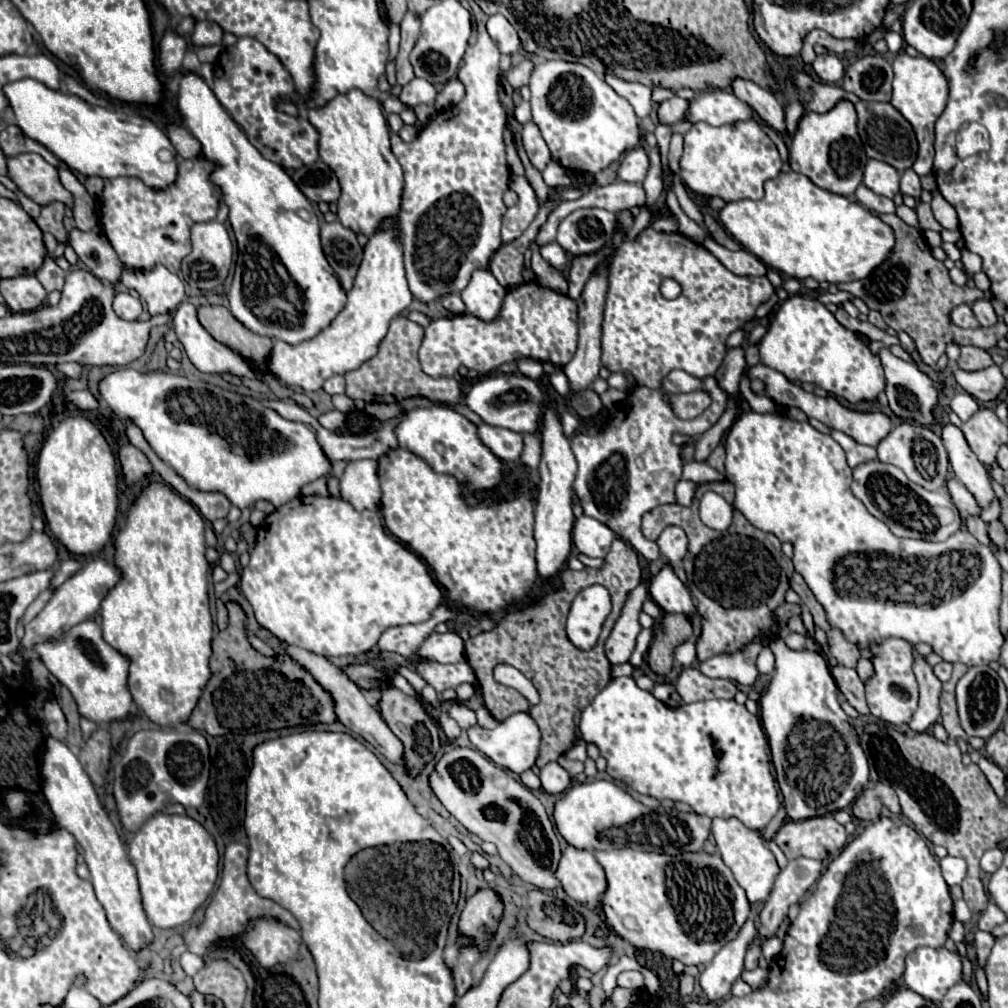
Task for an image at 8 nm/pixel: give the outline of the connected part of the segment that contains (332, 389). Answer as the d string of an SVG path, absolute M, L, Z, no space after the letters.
M332 376L324 382L324 392L328 394L344 394L344 378L342 376Z

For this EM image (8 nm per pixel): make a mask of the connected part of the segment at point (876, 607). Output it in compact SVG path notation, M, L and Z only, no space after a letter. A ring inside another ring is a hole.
M742 410L726 434L724 448L728 474L726 480L730 480L736 488L734 508L738 508L758 530L770 532L780 542L792 544L792 562L796 572L806 580L808 588L822 604L828 624L838 628L848 642L856 644L860 650L866 650L886 638L902 638L910 644L930 644L942 660L952 664L962 662L966 666L982 666L998 660L1000 648L1004 644L1004 636L998 624L998 608L1002 600L1002 568L992 550L982 546L970 532L958 530L944 542L894 536L890 528L874 518L852 494L852 468L846 462L844 450L834 442L830 434L818 432L808 422L796 422L784 414L758 414L754 410ZM884 552L892 552L892 556L904 556L904 560L914 562L902 564L900 558L892 558ZM832 560L838 560L834 564L834 588L838 596L832 592Z

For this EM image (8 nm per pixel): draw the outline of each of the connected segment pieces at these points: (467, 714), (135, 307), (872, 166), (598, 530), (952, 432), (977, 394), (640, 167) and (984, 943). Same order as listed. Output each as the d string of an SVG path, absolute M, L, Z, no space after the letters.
M454 702L450 708L448 708L448 716L454 718L462 730L470 728L476 724L476 714L466 706L466 704L460 704L460 702Z
M120 292L114 296L114 304L112 304L114 312L122 318L122 320L136 320L142 314L142 304L138 298L132 298L128 292Z
M868 160L864 168L864 184L886 198L894 198L900 192L900 172L880 160Z
M580 516L574 522L572 530L572 542L578 548L578 552L592 556L592 558L604 558L610 550L612 540L616 534L602 522L598 522L592 516Z
M952 422L942 424L940 436L942 436L942 444L948 452L948 462L950 462L954 476L976 496L976 500L982 508L988 508L988 504L994 498L994 492L988 482L986 466L970 450L962 430L958 426L954 426Z
M988 366L984 370L976 370L976 372L968 372L968 370L960 370L954 368L954 378L956 382L968 392L972 394L976 400L996 400L998 394L1002 392L1002 388L1006 386L1006 378L1002 376L1000 368Z
M632 148L626 158L620 164L618 176L626 182L642 182L646 178L646 172L650 168L650 160L644 148Z
M976 932L974 934L974 942L976 942L976 948L978 948L980 954L988 954L990 948L994 946L996 938L990 932Z

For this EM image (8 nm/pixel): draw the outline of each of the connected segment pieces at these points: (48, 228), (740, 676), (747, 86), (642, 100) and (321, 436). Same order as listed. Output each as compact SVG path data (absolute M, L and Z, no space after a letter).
M54 202L54 204L42 208L42 214L36 220L36 224L42 232L50 232L58 242L68 244L68 232L64 228L62 218L64 218L64 204Z
M754 640L754 642L746 644L744 652L738 650L738 652L728 654L728 656L714 656L714 658L700 662L698 670L708 678L728 678L728 680L734 680L738 684L750 686L758 676L756 656L766 644L768 644L766 640L764 642Z
M734 78L732 80L732 90L734 94L744 100L752 110L756 110L756 114L774 130L784 132L786 124L784 124L784 110L778 104L778 100L774 98L772 92L760 88L758 84L744 80L744 78Z
M604 74L604 80L616 94L626 98L634 106L638 118L644 118L652 112L654 102L652 102L652 88L650 86L644 86L638 82L626 82L626 80L620 80L612 74Z
M414 396L414 398L408 398L408 400L398 402L398 406L400 406L400 412L398 412L394 418L382 422L380 430L374 430L374 432L370 432L370 434L362 434L362 436L354 436L354 434L338 436L338 434L322 428L316 420L312 420L310 426L314 428L316 438L318 438L322 450L324 450L324 454L326 454L326 458L328 458L330 462L336 462L336 460L346 460L346 462L350 462L350 460L360 460L360 458L374 458L374 460L376 460L376 458L380 458L382 454L386 454L388 450L398 448L398 440L396 440L394 430L396 430L396 426L402 422L402 418L404 418L408 412L412 412L412 410L416 410L416 408L432 408L432 406L436 406L436 404L434 404L432 400L428 400L428 398L424 398L424 396Z

